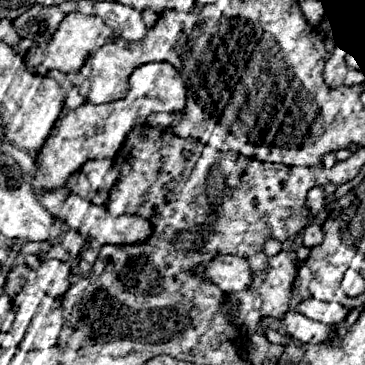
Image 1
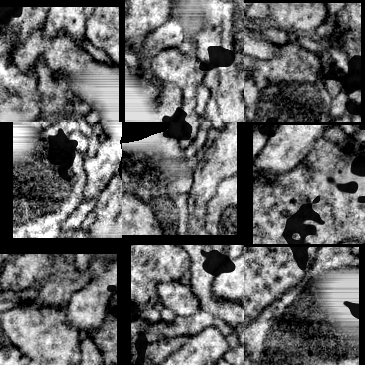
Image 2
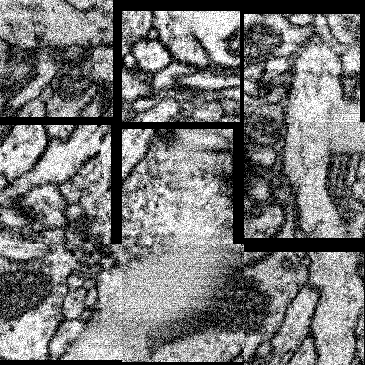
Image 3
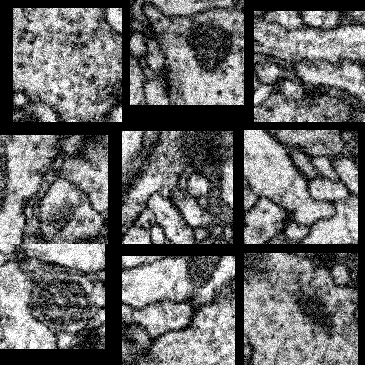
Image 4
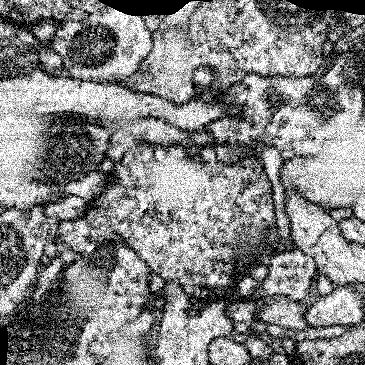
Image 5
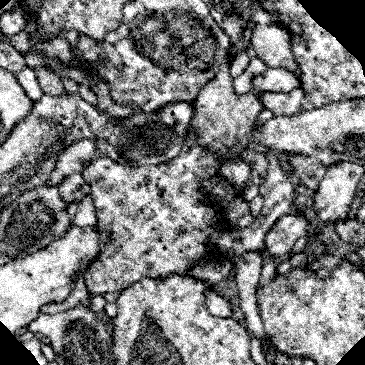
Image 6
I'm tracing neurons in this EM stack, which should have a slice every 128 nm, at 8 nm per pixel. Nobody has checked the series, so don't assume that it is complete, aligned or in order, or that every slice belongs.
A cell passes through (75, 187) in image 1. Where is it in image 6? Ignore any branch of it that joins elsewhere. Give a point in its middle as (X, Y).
(75, 188)

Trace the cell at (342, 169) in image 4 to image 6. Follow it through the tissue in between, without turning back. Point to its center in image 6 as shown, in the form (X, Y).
(276, 79)

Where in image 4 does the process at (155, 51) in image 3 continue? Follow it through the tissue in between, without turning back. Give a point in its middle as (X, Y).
(320, 16)

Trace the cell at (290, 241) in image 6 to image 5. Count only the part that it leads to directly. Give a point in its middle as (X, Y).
(285, 312)

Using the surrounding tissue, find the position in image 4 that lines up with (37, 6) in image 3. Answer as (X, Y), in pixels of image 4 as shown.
(178, 271)

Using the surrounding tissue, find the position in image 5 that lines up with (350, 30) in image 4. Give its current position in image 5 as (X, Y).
(217, 97)

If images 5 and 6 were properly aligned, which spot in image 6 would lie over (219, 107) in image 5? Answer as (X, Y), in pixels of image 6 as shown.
(118, 78)

